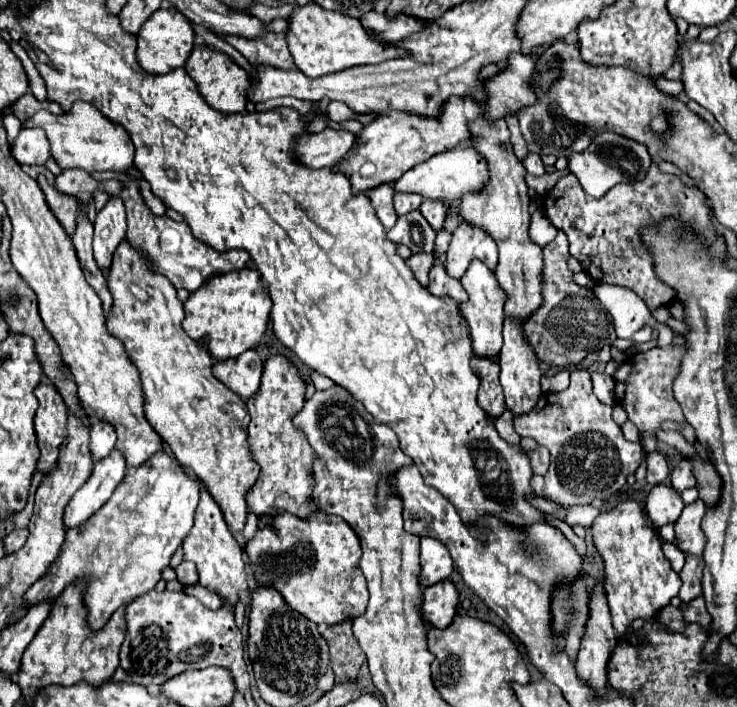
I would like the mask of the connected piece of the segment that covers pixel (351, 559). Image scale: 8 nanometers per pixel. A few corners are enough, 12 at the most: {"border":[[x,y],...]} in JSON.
{"border":[[278,515],[244,547],[258,585],[316,625],[364,615],[340,517]]}

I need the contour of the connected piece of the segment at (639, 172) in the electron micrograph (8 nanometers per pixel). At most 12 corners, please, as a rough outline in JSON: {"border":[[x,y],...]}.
{"border":[[598,133],[568,157],[582,189],[602,197],[644,179],[650,153],[618,133]]}

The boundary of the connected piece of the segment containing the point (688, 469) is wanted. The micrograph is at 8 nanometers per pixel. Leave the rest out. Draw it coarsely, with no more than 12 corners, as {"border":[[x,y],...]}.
{"border":[[682,459],[672,475],[676,491],[692,489],[696,479],[692,477],[692,463]]}

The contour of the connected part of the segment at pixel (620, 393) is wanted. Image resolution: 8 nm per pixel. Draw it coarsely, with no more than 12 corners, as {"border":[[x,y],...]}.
{"border":[[684,347],[650,349],[614,373],[616,401],[656,449],[662,421],[682,423],[672,397]]}

